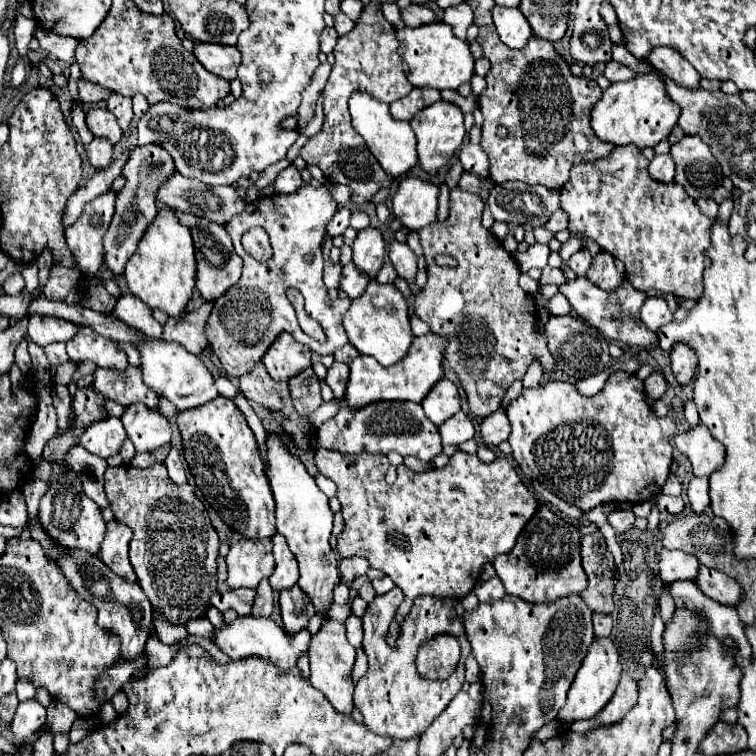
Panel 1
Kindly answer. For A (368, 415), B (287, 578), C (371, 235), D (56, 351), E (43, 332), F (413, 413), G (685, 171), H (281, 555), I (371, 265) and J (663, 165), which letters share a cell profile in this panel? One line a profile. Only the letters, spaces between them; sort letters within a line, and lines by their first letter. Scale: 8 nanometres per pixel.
A F
B H
C I
D
E
G
J

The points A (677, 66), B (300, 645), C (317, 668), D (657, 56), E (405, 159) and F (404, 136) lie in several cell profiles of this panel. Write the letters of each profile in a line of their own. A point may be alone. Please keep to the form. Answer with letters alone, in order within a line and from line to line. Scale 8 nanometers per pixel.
A D
B
C
E F

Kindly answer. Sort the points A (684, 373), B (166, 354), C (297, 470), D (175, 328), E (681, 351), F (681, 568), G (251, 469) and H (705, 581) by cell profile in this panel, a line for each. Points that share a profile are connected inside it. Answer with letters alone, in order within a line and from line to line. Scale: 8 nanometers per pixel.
A E
B
C
D
F
G
H

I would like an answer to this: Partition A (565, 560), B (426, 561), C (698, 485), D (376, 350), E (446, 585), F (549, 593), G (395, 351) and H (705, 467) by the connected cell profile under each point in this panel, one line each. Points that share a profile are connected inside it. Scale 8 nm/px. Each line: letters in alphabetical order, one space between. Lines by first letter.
A F
B E
C
D G
H

